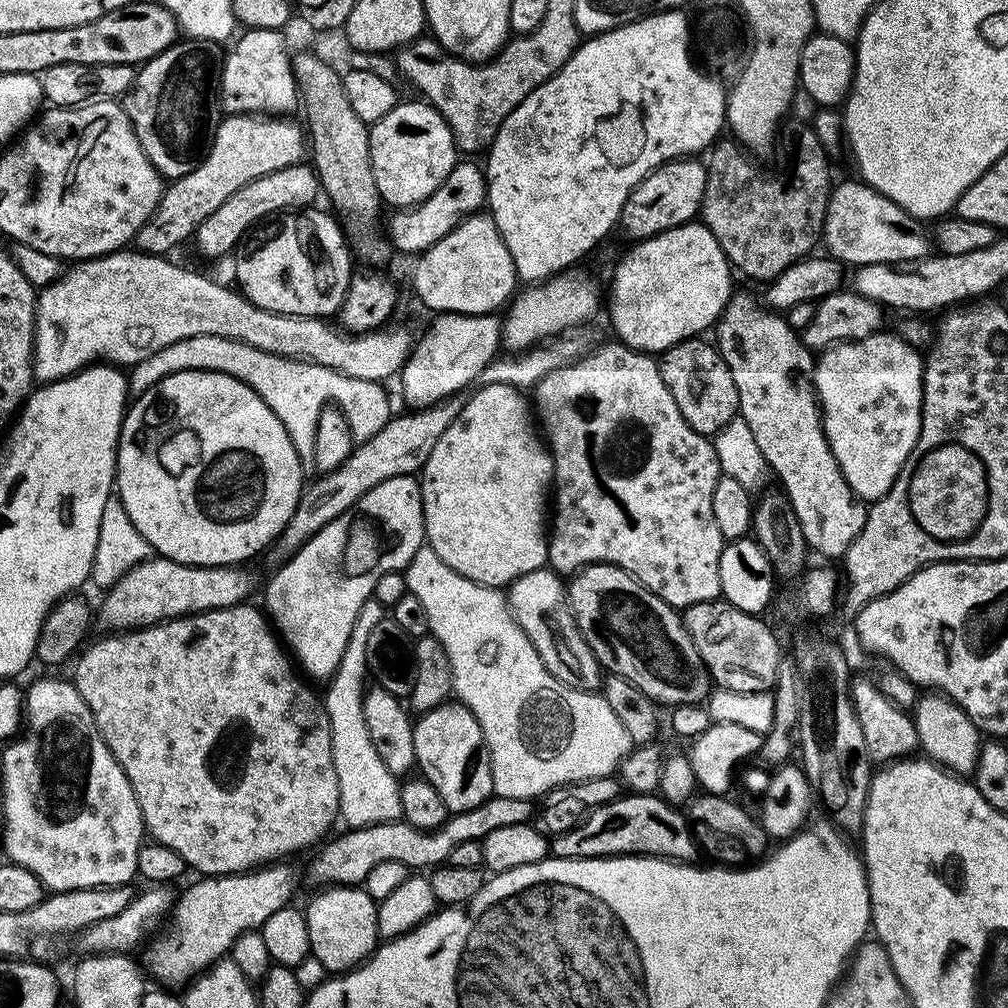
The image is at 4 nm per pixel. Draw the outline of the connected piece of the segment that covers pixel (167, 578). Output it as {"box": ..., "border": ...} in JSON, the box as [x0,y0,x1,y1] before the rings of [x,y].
{"box":[96,556,254,632],"border":[[[152,556],[138,563],[107,589],[96,614],[99,625],[101,622],[106,627],[104,629],[112,632],[132,631],[134,628],[151,627],[179,616],[232,608],[247,601],[254,588],[254,576],[246,569],[247,567],[235,565],[202,567]]]}

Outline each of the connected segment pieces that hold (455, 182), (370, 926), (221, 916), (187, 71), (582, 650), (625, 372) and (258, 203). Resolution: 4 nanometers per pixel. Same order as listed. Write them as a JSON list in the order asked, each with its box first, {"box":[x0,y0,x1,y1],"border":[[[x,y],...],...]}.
[{"box":[387,162,488,253],"border":[[[457,162],[454,170],[450,170],[446,182],[442,182],[442,186],[438,186],[438,190],[430,194],[430,198],[426,198],[421,204],[415,204],[413,208],[391,213],[393,216],[388,220],[387,239],[397,253],[425,252],[427,248],[434,246],[434,242],[438,242],[438,238],[450,234],[450,230],[454,230],[454,226],[461,224],[467,216],[477,215],[485,207],[487,198],[488,181],[485,169],[481,165],[479,168],[476,164]]]},{"box":[304,886,378,974],"border":[[[328,886],[317,892],[320,893],[309,902],[308,908],[306,907],[306,911],[304,912],[306,926],[310,930],[310,956],[317,959],[324,967],[325,973],[328,974],[343,974],[352,971],[353,968],[359,968],[378,947],[378,918],[376,917],[377,901],[372,900],[370,894],[365,892],[363,887],[360,886]]]},{"box":[147,862,300,985],"border":[[[273,862],[250,872],[200,878],[197,884],[190,885],[179,895],[174,908],[176,932],[158,937],[149,946],[147,971],[152,971],[164,983],[161,985],[183,985],[225,959],[241,934],[259,930],[274,910],[282,910],[293,903],[292,895],[300,876],[288,864],[291,863]]]},{"box":[126,38,225,178],"border":[[[184,38],[166,50],[162,50],[162,54],[139,65],[136,81],[126,96],[126,111],[146,158],[150,158],[150,162],[157,168],[161,176],[175,178],[190,174],[203,162],[206,154],[212,148],[216,128],[222,119],[220,69],[224,57],[225,53],[219,43]]]},{"box":[506,566,602,692],"border":[[[545,566],[530,574],[522,574],[517,580],[512,581],[507,585],[506,595],[508,606],[512,610],[512,619],[518,622],[518,626],[526,634],[526,638],[530,638],[534,650],[538,650],[538,658],[542,658],[548,673],[555,680],[567,684],[569,688],[577,688],[583,692],[596,692],[602,684],[602,669],[600,663],[594,658],[586,638],[582,638],[582,634],[574,622],[574,614],[568,605],[568,590],[565,581],[551,567]]]},{"box":[534,342,726,610],"border":[[[621,342],[613,343],[602,345],[597,352],[596,349],[589,351],[588,355],[581,356],[579,360],[558,369],[534,385],[534,412],[546,437],[554,465],[554,511],[550,516],[548,564],[560,574],[575,574],[587,564],[613,564],[625,568],[651,592],[658,594],[658,598],[662,598],[677,610],[686,609],[698,602],[717,599],[720,596],[718,566],[726,541],[718,530],[718,522],[714,522],[714,486],[718,486],[722,475],[715,443],[709,437],[695,432],[688,424],[666,382],[662,380],[659,363],[649,353],[628,348]]]},{"box":[194,162,321,256],"border":[[[304,162],[286,170],[276,170],[262,178],[254,178],[254,182],[230,194],[230,198],[226,198],[226,202],[222,202],[222,206],[218,206],[218,210],[214,210],[210,218],[206,218],[206,222],[198,225],[194,233],[194,245],[204,256],[224,256],[247,234],[248,227],[258,223],[263,216],[268,216],[271,212],[303,210],[315,205],[316,195],[319,197],[321,192],[315,168]]]}]

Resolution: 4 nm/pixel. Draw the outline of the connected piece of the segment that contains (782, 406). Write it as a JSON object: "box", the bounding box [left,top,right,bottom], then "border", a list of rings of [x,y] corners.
{"box":[718,294,866,558],"border":[[[736,294],[724,307],[718,321],[718,351],[737,387],[738,416],[746,422],[746,426],[750,426],[750,434],[754,434],[754,442],[758,442],[758,450],[762,450],[764,463],[768,465],[771,475],[780,479],[779,487],[792,503],[794,514],[802,526],[805,544],[815,555],[817,552],[820,556],[840,558],[862,530],[866,504],[850,490],[828,445],[814,383],[813,353],[783,315],[760,308],[756,308],[750,297]]]}

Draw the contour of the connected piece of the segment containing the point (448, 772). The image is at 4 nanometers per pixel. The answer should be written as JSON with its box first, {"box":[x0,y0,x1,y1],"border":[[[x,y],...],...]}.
{"box":[414,702,492,813],"border":[[[445,702],[434,710],[423,713],[414,724],[414,754],[419,775],[442,794],[449,813],[474,810],[492,795],[492,767],[490,754],[484,744],[482,726],[466,705]]]}

